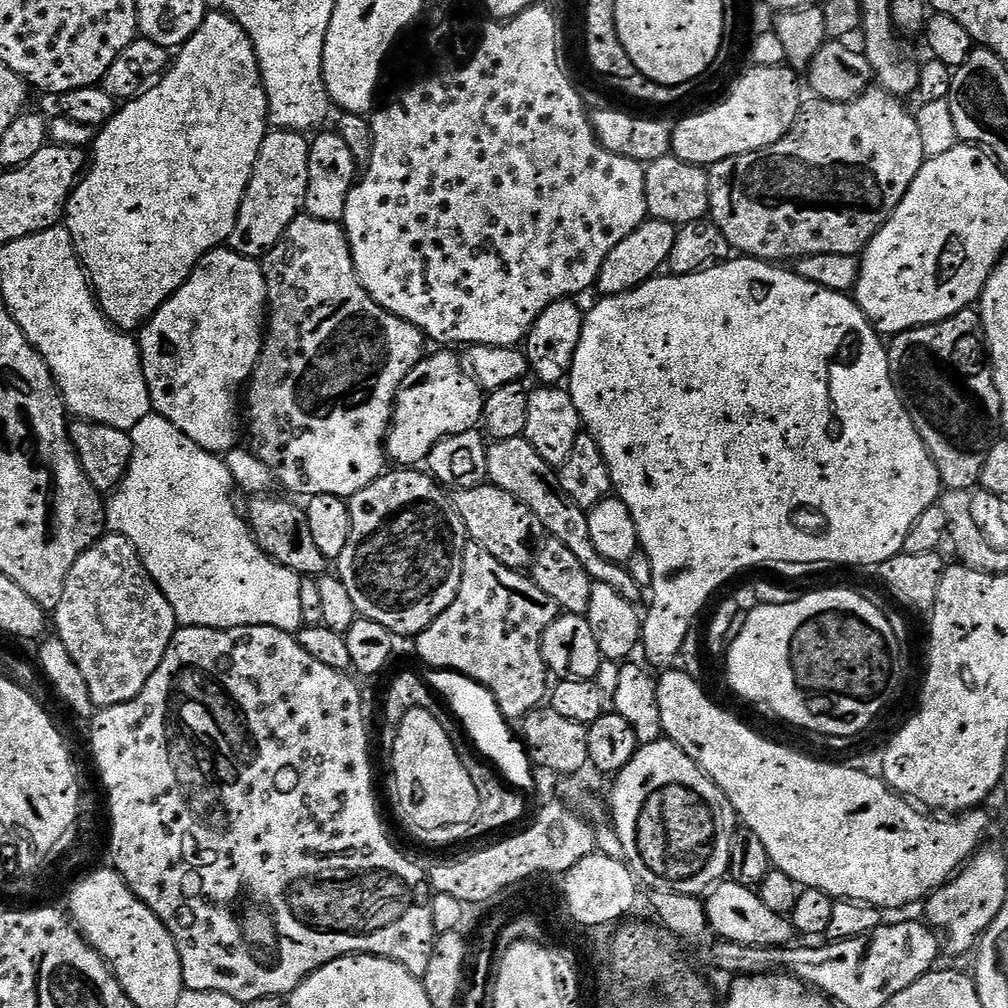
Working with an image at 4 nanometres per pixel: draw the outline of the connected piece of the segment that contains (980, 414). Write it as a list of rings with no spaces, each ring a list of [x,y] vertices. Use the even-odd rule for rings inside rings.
[[[979,311],[959,312],[937,324],[927,324],[921,328],[899,332],[897,336],[891,337],[887,350],[892,381],[896,383],[901,396],[915,409],[918,416],[920,411],[921,421],[924,419],[934,431],[941,432],[952,443],[928,444],[928,453],[938,466],[943,487],[952,492],[975,489],[986,466],[986,458],[998,439],[996,431],[1001,431],[1002,428],[998,386],[992,377],[992,365],[986,351]]]

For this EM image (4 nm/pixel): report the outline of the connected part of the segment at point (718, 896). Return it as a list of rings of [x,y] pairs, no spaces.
[[[721,882],[707,893],[706,907],[711,929],[720,935],[721,941],[746,947],[785,947],[793,943],[794,929],[787,916],[778,914],[762,902],[759,891],[747,884]]]

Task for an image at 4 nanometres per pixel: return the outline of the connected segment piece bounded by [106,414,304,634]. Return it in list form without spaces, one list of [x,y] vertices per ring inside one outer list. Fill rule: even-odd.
[[[151,414],[142,418],[132,428],[130,435],[132,438],[132,457],[128,463],[124,479],[107,497],[106,528],[109,533],[125,536],[134,546],[134,550],[138,550],[138,558],[142,558],[150,578],[154,578],[154,582],[170,602],[170,606],[176,615],[177,625],[186,628],[223,629],[241,628],[242,626],[274,626],[283,632],[299,633],[299,628],[302,628],[304,624],[302,594],[300,593],[301,577],[286,566],[279,564],[277,560],[271,560],[256,544],[256,539],[252,537],[252,530],[248,526],[247,519],[241,513],[240,516],[236,513],[236,504],[232,501],[232,490],[234,491],[232,471],[227,467],[225,461],[217,453],[207,452],[205,448],[199,448],[190,437],[182,434],[182,430],[178,430],[178,426],[174,426],[165,416],[159,414]]]

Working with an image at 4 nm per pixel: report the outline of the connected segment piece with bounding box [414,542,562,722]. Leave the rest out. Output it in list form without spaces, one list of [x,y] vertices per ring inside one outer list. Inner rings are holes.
[[[468,543],[464,547],[462,558],[462,582],[458,586],[458,594],[426,630],[415,637],[416,652],[420,660],[432,670],[457,672],[468,676],[476,684],[480,684],[496,699],[500,713],[509,722],[523,721],[524,717],[537,711],[540,704],[550,696],[550,673],[542,656],[543,638],[546,630],[557,616],[561,615],[559,604],[542,590],[531,575],[515,568],[502,566],[494,554],[490,554],[480,544]]]

